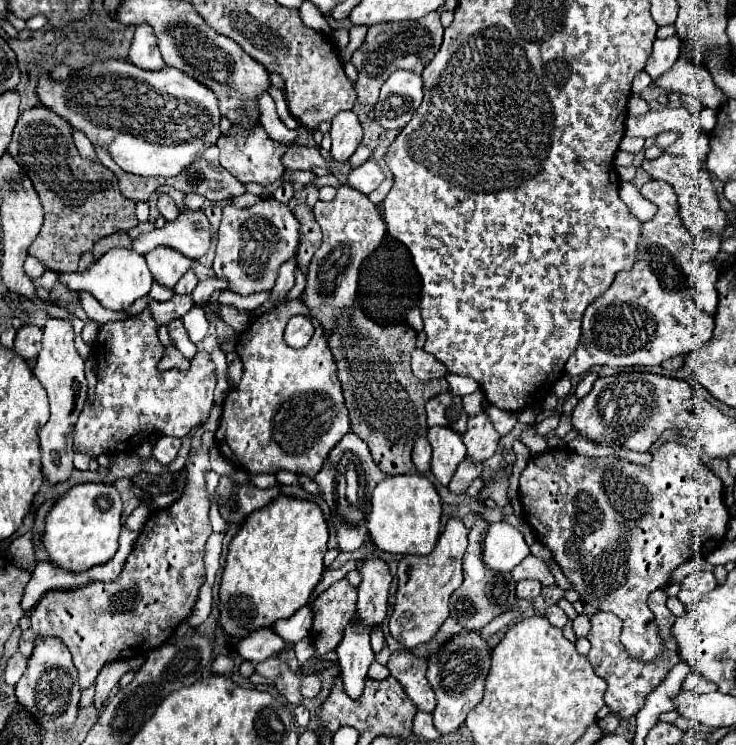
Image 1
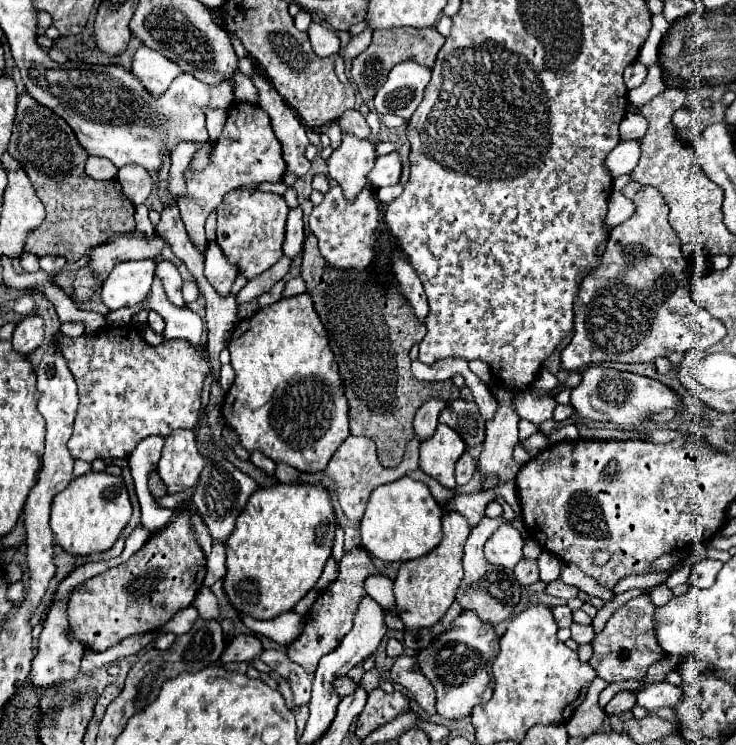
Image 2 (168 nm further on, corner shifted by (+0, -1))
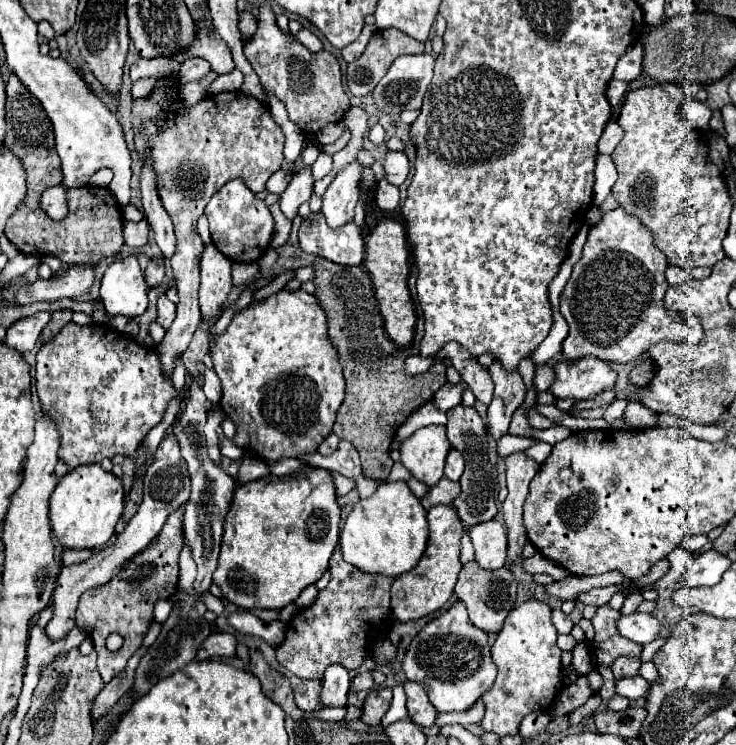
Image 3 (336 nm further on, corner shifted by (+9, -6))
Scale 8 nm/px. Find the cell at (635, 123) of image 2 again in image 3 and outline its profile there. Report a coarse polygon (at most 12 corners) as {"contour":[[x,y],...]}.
{"contour":[[617,121],[607,123],[599,143],[599,153],[611,155],[621,143],[623,127]]}

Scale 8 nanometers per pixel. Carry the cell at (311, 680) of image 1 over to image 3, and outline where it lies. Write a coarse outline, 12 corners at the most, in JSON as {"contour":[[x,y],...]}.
{"contour":[[359,673],[351,681],[351,691],[373,687],[371,673]]}

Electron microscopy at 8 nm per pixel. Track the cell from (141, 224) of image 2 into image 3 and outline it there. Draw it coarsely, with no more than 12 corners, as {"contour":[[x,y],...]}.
{"contour":[[135,255],[107,267],[101,301],[111,315],[147,309]]}

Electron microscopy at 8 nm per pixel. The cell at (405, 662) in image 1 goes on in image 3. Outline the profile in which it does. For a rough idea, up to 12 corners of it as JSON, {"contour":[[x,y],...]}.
{"contour":[[405,681],[407,709],[417,725],[431,727],[437,711],[425,689]]}

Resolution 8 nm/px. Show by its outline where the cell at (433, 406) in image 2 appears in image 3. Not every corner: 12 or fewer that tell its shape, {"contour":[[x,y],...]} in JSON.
{"contour":[[445,383],[431,399],[439,411],[461,403],[459,387]]}

